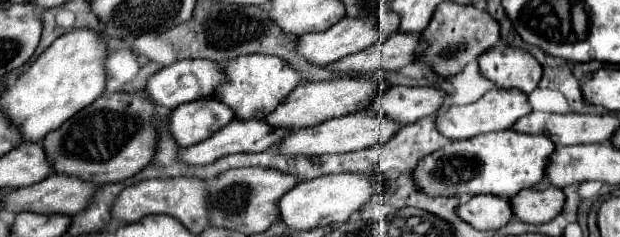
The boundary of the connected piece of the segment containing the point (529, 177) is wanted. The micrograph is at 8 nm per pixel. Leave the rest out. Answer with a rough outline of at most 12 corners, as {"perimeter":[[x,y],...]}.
{"perimeter":[[514,129],[454,141],[414,171],[430,195],[514,197],[556,145]]}

